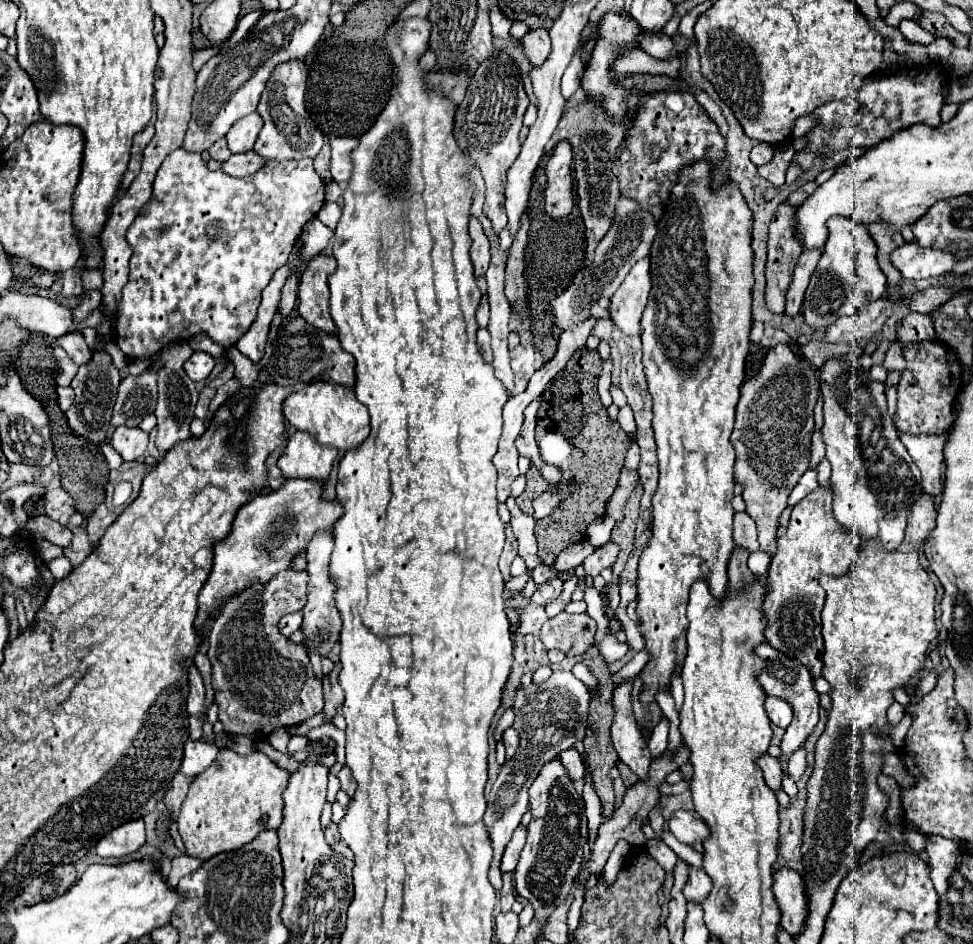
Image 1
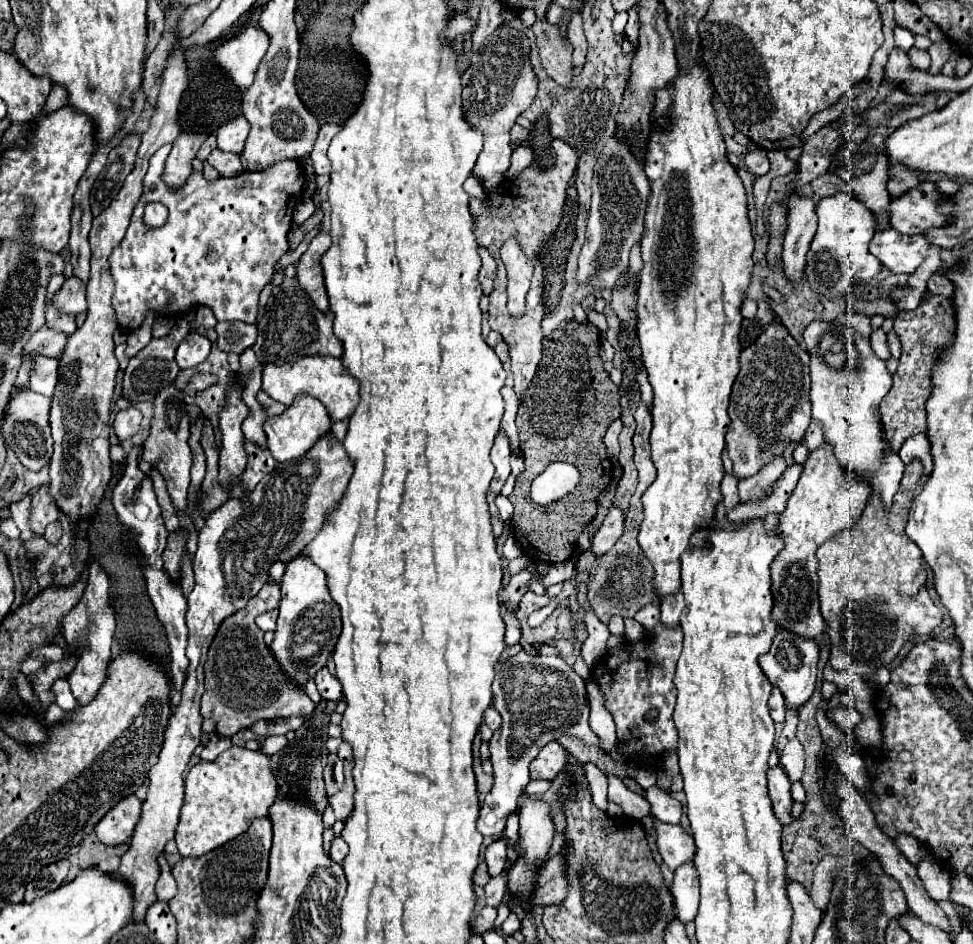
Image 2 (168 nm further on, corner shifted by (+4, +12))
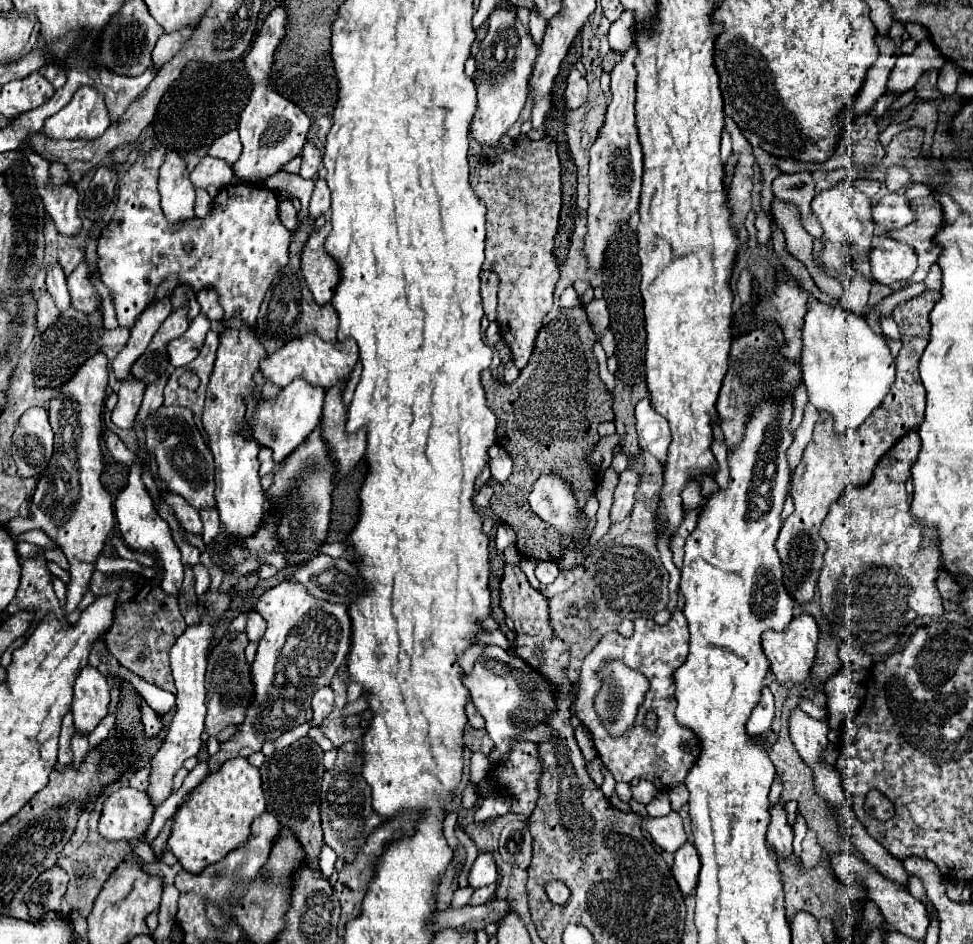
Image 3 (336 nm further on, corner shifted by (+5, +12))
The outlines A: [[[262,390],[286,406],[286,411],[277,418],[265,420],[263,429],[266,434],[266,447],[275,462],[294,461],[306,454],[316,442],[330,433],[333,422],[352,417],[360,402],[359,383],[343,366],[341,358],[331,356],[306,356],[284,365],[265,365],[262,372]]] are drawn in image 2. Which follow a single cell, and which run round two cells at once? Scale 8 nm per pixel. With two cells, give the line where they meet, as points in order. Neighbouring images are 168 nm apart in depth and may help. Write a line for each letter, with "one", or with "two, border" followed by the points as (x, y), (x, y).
A: two, border (286, 407), (302, 393), (312, 395), (325, 407), (327, 416), (332, 422)

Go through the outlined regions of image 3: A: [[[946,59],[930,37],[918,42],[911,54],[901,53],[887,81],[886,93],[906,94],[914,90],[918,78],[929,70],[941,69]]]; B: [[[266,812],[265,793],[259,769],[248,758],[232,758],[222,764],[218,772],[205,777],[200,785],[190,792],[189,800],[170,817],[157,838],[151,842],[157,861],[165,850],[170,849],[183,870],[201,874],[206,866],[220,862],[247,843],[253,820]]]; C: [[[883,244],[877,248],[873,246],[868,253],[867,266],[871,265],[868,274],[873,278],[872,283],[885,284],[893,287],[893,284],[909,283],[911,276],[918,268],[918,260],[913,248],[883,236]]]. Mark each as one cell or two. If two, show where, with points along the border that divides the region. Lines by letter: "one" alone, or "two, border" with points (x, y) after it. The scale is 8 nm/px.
A: one
B: two, border (174, 817), (171, 831), (167, 838), (168, 848)
C: one

